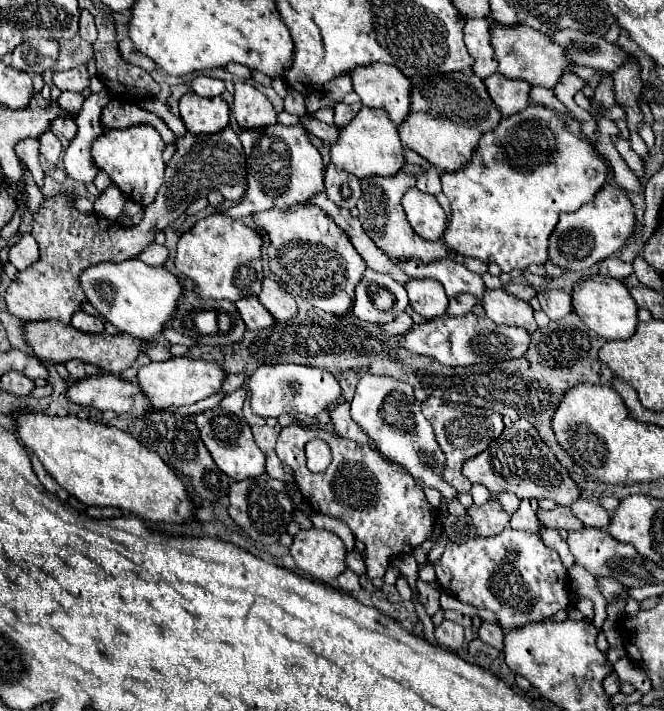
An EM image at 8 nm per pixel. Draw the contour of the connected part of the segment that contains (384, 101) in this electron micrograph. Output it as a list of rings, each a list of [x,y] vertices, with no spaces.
[[[375,63],[371,67],[359,67],[359,71],[351,73],[353,79],[353,89],[355,93],[361,97],[361,103],[371,107],[371,109],[385,109],[391,115],[391,121],[395,125],[401,125],[407,115],[409,115],[409,105],[411,105],[411,85],[413,81],[409,77],[405,77],[397,67],[391,67],[387,63]]]

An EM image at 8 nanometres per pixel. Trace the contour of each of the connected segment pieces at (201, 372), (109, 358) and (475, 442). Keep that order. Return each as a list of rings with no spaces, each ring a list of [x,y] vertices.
[[[173,357],[167,361],[151,361],[139,369],[139,385],[143,393],[149,395],[155,409],[169,409],[197,403],[209,395],[221,393],[221,385],[225,381],[225,371],[215,361],[205,359],[189,359],[189,357]]]
[[[25,321],[23,323],[23,333],[27,345],[33,349],[33,353],[47,361],[47,363],[67,363],[69,359],[79,359],[85,363],[93,363],[103,371],[119,375],[127,367],[133,365],[133,361],[143,353],[143,343],[139,339],[131,339],[129,335],[93,335],[93,333],[83,333],[71,325],[65,325],[61,321]]]
[[[427,397],[421,403],[421,411],[423,411],[425,419],[433,425],[435,439],[439,443],[439,449],[445,455],[445,469],[441,473],[443,481],[451,483],[459,493],[469,493],[473,483],[461,475],[463,463],[475,455],[479,455],[481,451],[485,451],[489,447],[489,443],[501,435],[501,431],[503,431],[501,415],[491,409],[473,407],[467,403],[443,403],[437,397]]]

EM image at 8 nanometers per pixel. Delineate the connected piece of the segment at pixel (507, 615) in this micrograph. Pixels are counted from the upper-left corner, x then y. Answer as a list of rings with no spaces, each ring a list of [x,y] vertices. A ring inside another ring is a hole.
[[[507,527],[495,537],[475,537],[467,543],[447,541],[443,555],[433,563],[437,581],[445,591],[451,591],[459,601],[475,605],[477,609],[489,609],[497,615],[503,629],[517,629],[527,623],[539,623],[555,615],[559,609],[571,607],[571,591],[567,587],[567,569],[561,563],[555,549],[549,549],[537,533],[515,531]]]

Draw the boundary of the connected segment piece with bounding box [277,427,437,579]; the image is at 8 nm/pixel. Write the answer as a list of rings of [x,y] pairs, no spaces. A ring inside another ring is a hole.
[[[283,427],[277,439],[277,455],[295,471],[295,481],[305,503],[317,513],[345,521],[353,535],[365,543],[369,579],[383,577],[389,567],[389,557],[411,553],[427,539],[431,527],[437,523],[437,509],[427,501],[423,487],[369,445],[359,445],[321,429]],[[311,439],[323,439],[331,447],[333,461],[325,473],[311,473],[305,467],[305,445]]]

